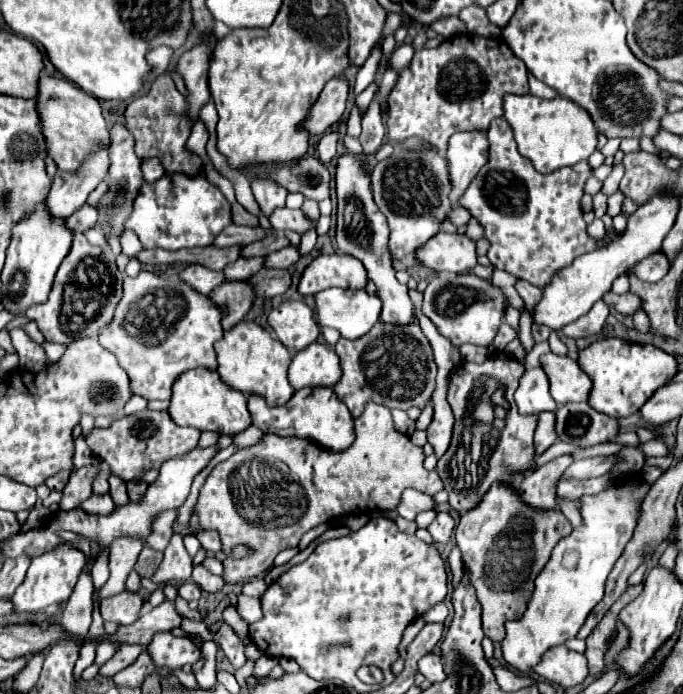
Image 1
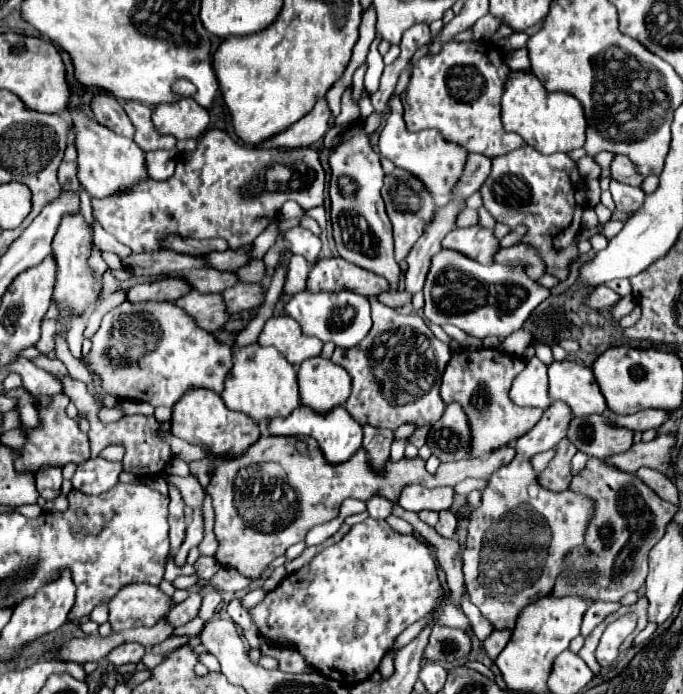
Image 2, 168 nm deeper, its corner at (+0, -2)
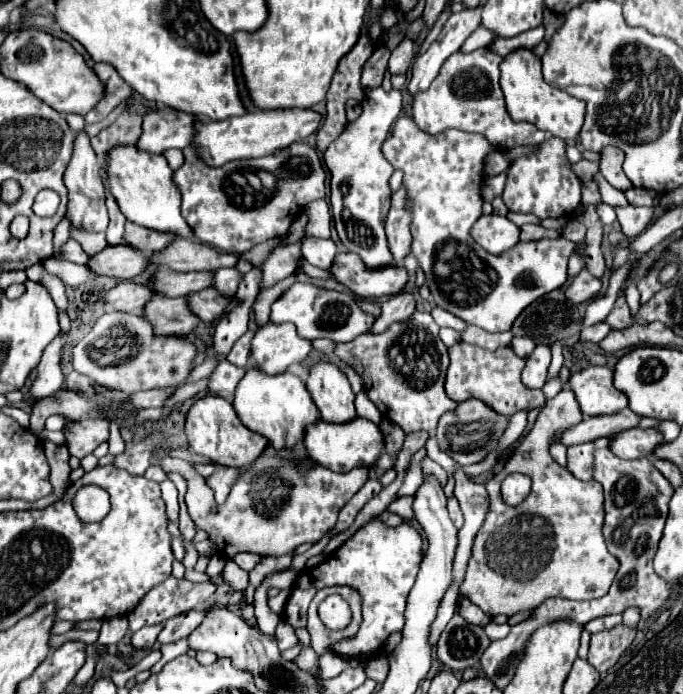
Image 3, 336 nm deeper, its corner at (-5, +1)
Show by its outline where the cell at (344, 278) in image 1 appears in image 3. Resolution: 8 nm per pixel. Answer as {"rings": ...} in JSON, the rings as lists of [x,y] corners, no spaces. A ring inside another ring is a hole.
{"rings":[[[339,253],[335,257],[331,273],[339,283],[365,299],[399,295],[409,281],[405,267],[389,265],[383,269],[369,269],[355,253]]]}

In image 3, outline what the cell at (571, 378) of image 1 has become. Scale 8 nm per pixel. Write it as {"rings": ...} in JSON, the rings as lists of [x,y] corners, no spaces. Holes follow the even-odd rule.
{"rings":[[[589,365],[571,375],[569,385],[579,401],[583,415],[611,415],[629,405],[625,393],[615,391],[613,371],[609,367]]]}

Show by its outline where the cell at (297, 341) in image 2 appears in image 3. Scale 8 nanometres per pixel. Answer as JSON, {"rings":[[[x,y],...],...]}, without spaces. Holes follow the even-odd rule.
{"rings":[[[267,323],[251,339],[253,367],[267,375],[285,373],[289,365],[303,361],[311,351],[311,341],[297,335],[293,323]]]}

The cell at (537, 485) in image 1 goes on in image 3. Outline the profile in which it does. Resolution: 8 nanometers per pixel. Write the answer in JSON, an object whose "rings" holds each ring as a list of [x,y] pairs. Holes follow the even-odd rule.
{"rings":[[[583,443],[567,449],[567,469],[583,481],[593,479],[593,453],[595,445],[593,443]]]}

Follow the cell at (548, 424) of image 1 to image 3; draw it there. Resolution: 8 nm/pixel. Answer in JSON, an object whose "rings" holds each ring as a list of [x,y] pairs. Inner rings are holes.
{"rings":[[[561,389],[553,399],[547,399],[545,407],[541,409],[533,429],[525,437],[519,449],[507,459],[505,467],[487,481],[489,491],[489,511],[485,515],[485,523],[481,531],[475,535],[471,559],[467,563],[465,579],[461,583],[461,597],[467,597],[487,615],[515,615],[527,609],[539,607],[549,597],[563,597],[563,599],[597,599],[603,597],[617,573],[617,559],[607,551],[603,541],[603,487],[597,481],[581,481],[575,479],[565,467],[557,465],[549,455],[549,441],[551,435],[563,431],[571,425],[577,425],[583,419],[581,409],[577,407],[577,399],[573,399],[573,391]],[[511,473],[523,473],[533,479],[533,489],[529,497],[517,505],[505,505],[501,501],[501,481]]]}

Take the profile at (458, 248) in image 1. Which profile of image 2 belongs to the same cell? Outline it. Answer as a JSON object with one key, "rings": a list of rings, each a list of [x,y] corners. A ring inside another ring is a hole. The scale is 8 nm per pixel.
{"rings":[[[482,226],[470,228],[454,228],[442,242],[442,248],[460,250],[460,254],[468,254],[468,258],[480,264],[492,264],[492,256],[498,252],[498,240],[492,230]]]}

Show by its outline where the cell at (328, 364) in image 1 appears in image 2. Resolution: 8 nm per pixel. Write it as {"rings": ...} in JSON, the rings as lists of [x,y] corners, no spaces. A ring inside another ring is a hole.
{"rings":[[[316,356],[308,358],[298,368],[300,400],[318,412],[328,412],[330,408],[344,404],[350,394],[350,376],[336,362]]]}

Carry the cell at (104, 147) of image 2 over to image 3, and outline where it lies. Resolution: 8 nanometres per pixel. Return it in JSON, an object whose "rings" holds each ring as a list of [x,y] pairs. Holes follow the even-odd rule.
{"rings":[[[135,145],[115,147],[109,153],[107,175],[109,175],[109,191],[117,199],[119,209],[127,217],[127,221],[161,233],[195,237],[193,229],[185,223],[181,215],[181,193],[173,183],[173,169],[169,167],[163,155],[139,151]]]}

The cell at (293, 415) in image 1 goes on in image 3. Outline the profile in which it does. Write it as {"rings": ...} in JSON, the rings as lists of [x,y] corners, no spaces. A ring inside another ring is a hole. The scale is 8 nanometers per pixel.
{"rings":[[[357,417],[343,425],[325,423],[325,421],[311,425],[305,433],[305,447],[307,447],[307,453],[319,461],[319,465],[337,473],[345,473],[345,471],[351,471],[353,467],[373,467],[373,463],[383,453],[385,439],[381,429],[373,421]]]}

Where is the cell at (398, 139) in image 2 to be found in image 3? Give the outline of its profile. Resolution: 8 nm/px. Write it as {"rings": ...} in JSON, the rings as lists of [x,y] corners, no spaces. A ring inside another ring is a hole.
{"rings":[[[399,117],[397,121],[395,121],[395,125],[393,125],[393,131],[391,131],[391,135],[385,139],[385,143],[383,143],[383,155],[385,155],[385,159],[395,167],[395,169],[401,169],[403,171],[403,185],[405,185],[405,189],[407,189],[407,211],[411,213],[411,225],[409,225],[409,229],[411,229],[411,235],[413,235],[413,245],[411,245],[411,249],[413,249],[413,255],[417,257],[417,261],[419,261],[419,265],[421,265],[421,269],[423,269],[423,273],[425,273],[425,283],[429,285],[429,289],[431,289],[431,295],[433,295],[433,299],[435,299],[435,305],[439,305],[439,307],[443,307],[445,311],[449,311],[449,313],[453,313],[453,315],[457,315],[457,317],[461,317],[465,323],[471,323],[471,325],[477,325],[477,327],[481,327],[481,329],[485,329],[485,331],[509,331],[511,329],[511,325],[513,325],[513,321],[517,319],[517,315],[529,305],[529,303],[533,303],[535,299],[539,299],[539,297],[543,297],[545,293],[549,293],[549,291],[553,291],[553,289],[559,289],[563,283],[565,283],[565,279],[567,279],[567,261],[569,261],[569,255],[573,253],[573,243],[569,241],[569,239],[565,239],[565,237],[557,237],[557,239],[537,239],[537,241],[519,241],[515,247],[511,247],[509,251],[505,251],[505,253],[501,253],[501,255],[491,255],[491,253],[487,253],[481,245],[477,245],[475,241],[473,241],[473,237],[471,237],[471,227],[473,227],[473,223],[481,217],[481,213],[483,213],[483,199],[481,199],[481,185],[483,185],[483,179],[485,179],[485,157],[487,155],[491,155],[495,151],[495,147],[483,137],[483,135],[477,135],[477,133],[465,133],[465,131],[457,131],[457,129],[447,129],[447,131],[443,131],[443,133],[439,133],[439,135],[429,135],[429,133],[425,133],[425,131],[421,131],[415,123],[413,123],[413,119],[411,117]]]}

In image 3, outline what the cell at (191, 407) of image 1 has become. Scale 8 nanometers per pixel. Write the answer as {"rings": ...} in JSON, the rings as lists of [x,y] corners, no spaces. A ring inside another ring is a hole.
{"rings":[[[205,395],[195,401],[195,405],[187,413],[185,431],[187,431],[191,451],[211,459],[217,465],[249,467],[267,447],[267,441],[261,435],[255,435],[239,421],[233,405],[217,395]]]}

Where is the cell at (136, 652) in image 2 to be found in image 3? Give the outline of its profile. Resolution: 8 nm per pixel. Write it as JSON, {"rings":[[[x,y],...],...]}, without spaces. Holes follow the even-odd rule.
{"rings":[[[157,625],[157,627],[143,627],[141,631],[135,631],[133,637],[131,637],[133,647],[137,647],[137,649],[145,649],[145,647],[149,649],[149,647],[153,647],[153,643],[157,641],[157,635],[159,635],[161,627],[163,627],[163,625]]]}

